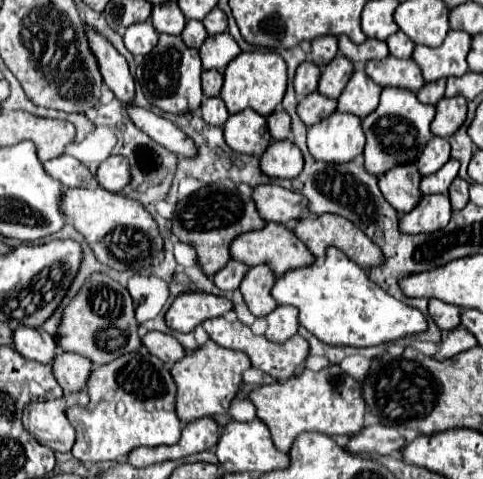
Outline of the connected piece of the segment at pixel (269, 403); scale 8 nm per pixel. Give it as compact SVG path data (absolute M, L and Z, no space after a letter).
M327 365L321 371L303 369L299 375L283 383L261 385L249 393L257 409L257 417L269 427L273 443L279 451L289 451L293 439L303 431L319 431L325 435L353 435L363 427L365 405L361 385L339 365Z

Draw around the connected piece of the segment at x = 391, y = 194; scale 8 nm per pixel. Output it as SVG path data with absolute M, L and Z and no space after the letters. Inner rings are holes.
M399 165L395 169L389 169L379 177L379 189L383 191L385 199L395 207L399 215L411 211L419 199L421 199L421 189L419 189L421 175L415 169L415 165Z

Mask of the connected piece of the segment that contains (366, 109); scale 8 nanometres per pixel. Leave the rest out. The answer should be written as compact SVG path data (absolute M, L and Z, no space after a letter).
M355 69L355 73L351 75L347 87L343 89L337 101L339 103L337 111L353 113L365 119L379 105L379 93L381 93L381 87L375 81L371 81L363 73L363 69Z

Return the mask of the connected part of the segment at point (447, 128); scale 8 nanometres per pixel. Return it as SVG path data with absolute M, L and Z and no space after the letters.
M443 97L443 101L437 103L437 115L431 123L431 131L433 135L449 139L459 131L465 119L467 119L465 97Z

